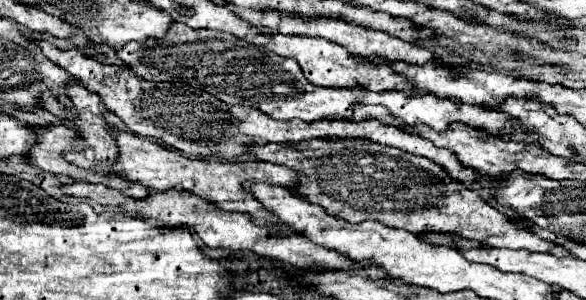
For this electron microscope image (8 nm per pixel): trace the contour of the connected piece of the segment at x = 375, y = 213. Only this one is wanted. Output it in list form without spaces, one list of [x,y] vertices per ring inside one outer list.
[[[319,138],[301,142],[297,146],[249,146],[247,152],[259,160],[293,168],[297,172],[295,194],[345,222],[357,224],[375,220],[413,234],[443,232],[477,240],[493,248],[525,248],[555,256],[569,254],[565,248],[541,240],[537,234],[527,230],[525,222],[513,222],[499,210],[491,208],[475,190],[469,190],[461,182],[449,178],[441,166],[423,156],[413,156],[409,152],[365,140],[331,142]]]

